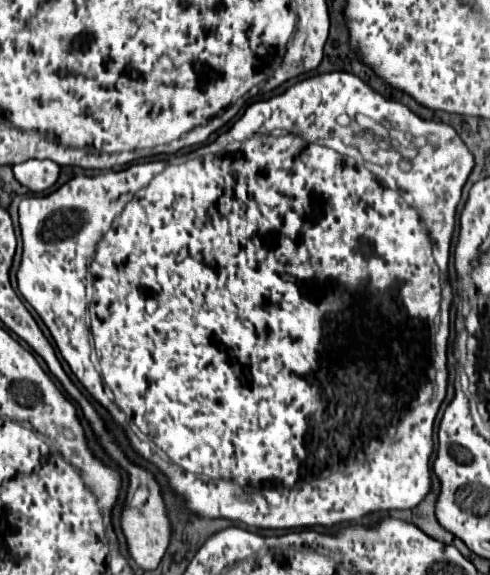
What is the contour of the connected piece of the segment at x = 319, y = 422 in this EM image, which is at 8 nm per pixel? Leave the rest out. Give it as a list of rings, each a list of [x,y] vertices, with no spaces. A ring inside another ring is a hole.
[[[318,74],[296,82],[286,92],[272,96],[270,100],[250,104],[232,128],[208,145],[200,145],[186,154],[171,155],[166,161],[134,164],[120,172],[110,170],[98,176],[78,174],[50,194],[24,198],[20,202],[24,252],[16,272],[18,289],[48,326],[62,358],[68,362],[80,384],[110,412],[134,452],[152,462],[168,478],[168,486],[176,494],[180,508],[188,508],[200,518],[226,518],[249,527],[274,530],[310,528],[318,524],[332,528],[342,522],[356,522],[378,510],[410,510],[418,506],[432,488],[432,430],[438,408],[446,396],[449,375],[446,348],[450,336],[448,314],[452,304],[452,286],[448,284],[450,242],[456,226],[456,208],[462,198],[462,186],[466,184],[472,168],[474,156],[452,126],[416,116],[402,102],[374,92],[356,74]],[[354,130],[366,130],[368,134],[380,136],[380,140],[390,146],[398,158],[402,158],[400,166],[408,172],[402,172],[400,178],[393,178],[380,164],[366,160],[358,146],[348,144],[348,134]],[[238,132],[246,134],[242,136],[244,140],[234,140]],[[238,182],[246,184],[246,198],[242,188],[238,188]],[[418,214],[430,232],[422,226]],[[438,312],[440,328],[436,332],[434,320]]]

